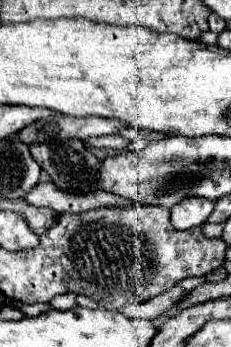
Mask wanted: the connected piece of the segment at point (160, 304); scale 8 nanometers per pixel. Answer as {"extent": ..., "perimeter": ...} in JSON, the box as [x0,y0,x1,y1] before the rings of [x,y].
{"extent":[120,287,186,319],"perimeter":[[[174,287],[146,303],[140,305],[126,305],[124,309],[120,309],[124,315],[128,317],[140,317],[140,319],[158,319],[164,317],[166,311],[170,311],[182,297],[186,297],[186,291],[182,287]]]}

